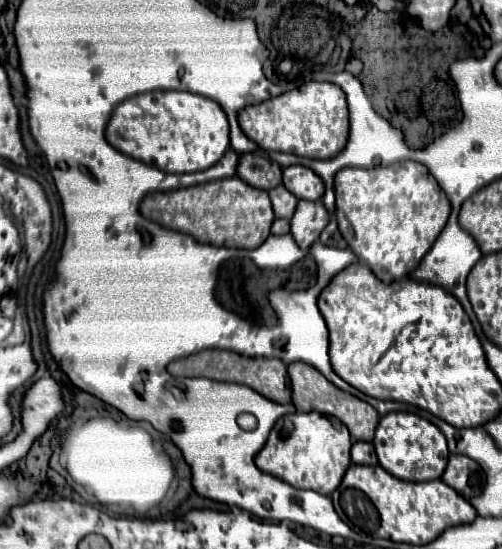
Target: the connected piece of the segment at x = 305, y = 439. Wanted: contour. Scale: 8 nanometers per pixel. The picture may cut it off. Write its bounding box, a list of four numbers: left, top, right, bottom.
[256,412,352,496]

